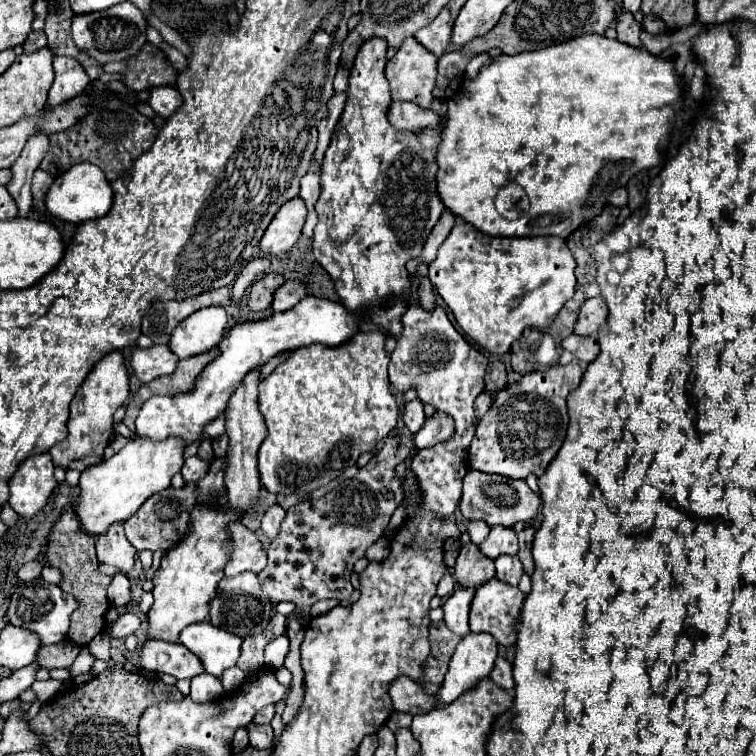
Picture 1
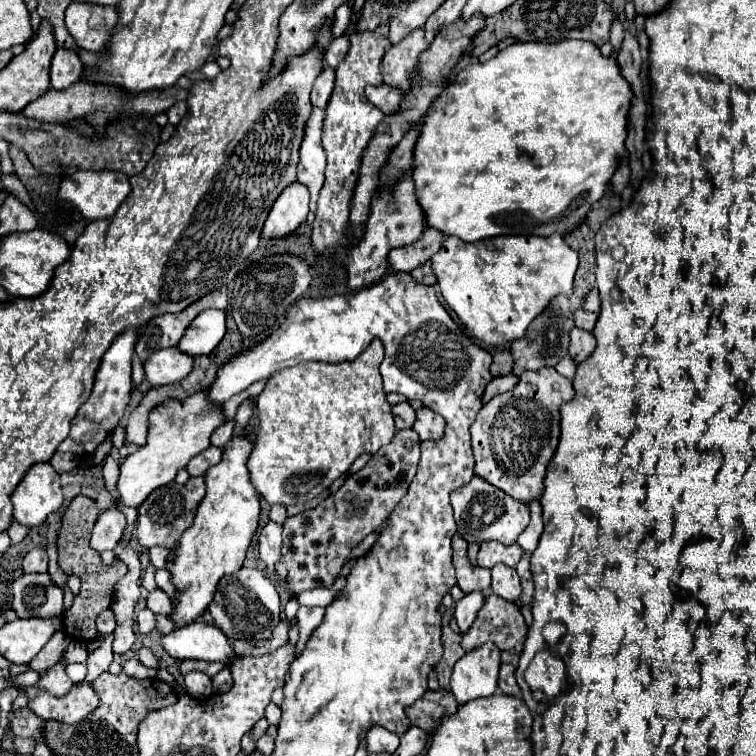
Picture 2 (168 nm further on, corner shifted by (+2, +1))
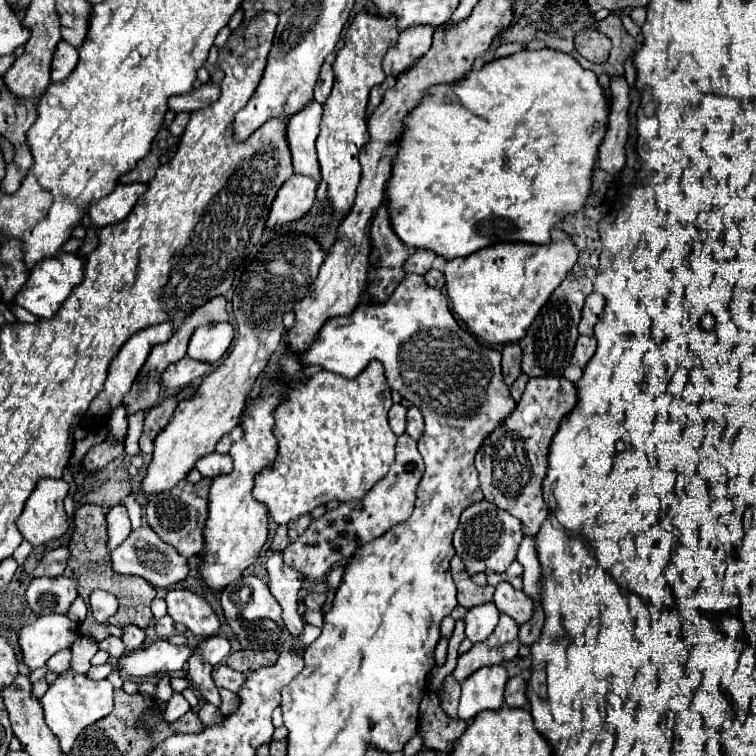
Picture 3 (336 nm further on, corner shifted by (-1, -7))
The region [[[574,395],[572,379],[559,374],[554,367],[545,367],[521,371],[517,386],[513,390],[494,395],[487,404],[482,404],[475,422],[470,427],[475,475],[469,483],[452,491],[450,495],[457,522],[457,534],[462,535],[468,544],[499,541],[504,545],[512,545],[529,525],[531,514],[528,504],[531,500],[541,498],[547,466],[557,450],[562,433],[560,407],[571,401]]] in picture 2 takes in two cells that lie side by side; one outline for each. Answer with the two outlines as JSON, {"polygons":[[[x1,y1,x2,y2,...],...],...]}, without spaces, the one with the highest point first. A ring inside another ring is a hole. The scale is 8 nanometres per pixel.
{"polygons":[[[554,367,521,371,517,386,513,390,494,395,487,404,482,404,475,422,470,427,475,475,526,504,531,500,540,499,544,490,547,466,557,450,562,433,560,407,571,401,574,395,573,380,559,374]],[[474,475,471,481,460,489,452,491,450,502,457,522,457,534,462,535,468,544,485,541,499,541,504,545,512,545,520,533,529,525,531,514,528,504,505,493,495,485,491,485,482,477]]]}

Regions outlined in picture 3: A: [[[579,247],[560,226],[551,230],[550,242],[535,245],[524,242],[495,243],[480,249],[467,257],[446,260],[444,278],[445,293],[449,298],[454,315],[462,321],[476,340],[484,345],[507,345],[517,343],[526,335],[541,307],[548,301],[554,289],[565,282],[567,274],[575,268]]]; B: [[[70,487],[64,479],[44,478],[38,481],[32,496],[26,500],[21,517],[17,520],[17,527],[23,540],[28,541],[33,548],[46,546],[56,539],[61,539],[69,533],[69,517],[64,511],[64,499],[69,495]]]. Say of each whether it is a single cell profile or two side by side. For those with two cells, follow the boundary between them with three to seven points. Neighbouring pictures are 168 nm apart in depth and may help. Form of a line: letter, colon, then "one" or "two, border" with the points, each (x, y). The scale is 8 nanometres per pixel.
A: one
B: one

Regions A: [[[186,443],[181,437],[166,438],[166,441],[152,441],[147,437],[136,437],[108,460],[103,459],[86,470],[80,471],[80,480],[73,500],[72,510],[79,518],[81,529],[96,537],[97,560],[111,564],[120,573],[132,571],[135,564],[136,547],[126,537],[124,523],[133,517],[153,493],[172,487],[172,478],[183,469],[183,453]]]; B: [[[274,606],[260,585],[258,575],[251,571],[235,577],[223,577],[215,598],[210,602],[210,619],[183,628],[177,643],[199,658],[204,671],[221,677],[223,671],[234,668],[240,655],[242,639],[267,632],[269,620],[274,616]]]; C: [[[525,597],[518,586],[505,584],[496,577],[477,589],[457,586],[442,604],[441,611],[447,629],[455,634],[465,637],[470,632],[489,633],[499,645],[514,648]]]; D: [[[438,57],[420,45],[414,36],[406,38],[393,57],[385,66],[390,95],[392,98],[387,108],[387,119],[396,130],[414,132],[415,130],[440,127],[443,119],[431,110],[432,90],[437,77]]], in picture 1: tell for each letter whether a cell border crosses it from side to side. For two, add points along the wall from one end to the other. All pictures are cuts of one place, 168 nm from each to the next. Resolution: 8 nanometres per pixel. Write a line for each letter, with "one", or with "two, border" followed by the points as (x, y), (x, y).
A: two, border (123, 523), (115, 521), (96, 537)
B: two, border (209, 619), (213, 625), (232, 632), (241, 639)
C: two, border (475, 589), (468, 613), (470, 631)
D: two, border (392, 101), (413, 101), (420, 107), (430, 109)

